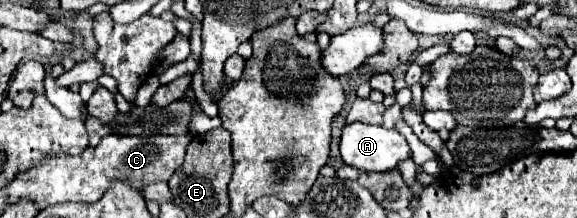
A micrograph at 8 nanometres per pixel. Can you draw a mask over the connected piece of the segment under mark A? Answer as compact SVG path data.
M362 122L346 124L340 136L340 156L344 164L354 166L364 172L386 172L398 168L398 162L410 158L410 146L404 136L396 130L386 130L384 126L370 126Z

